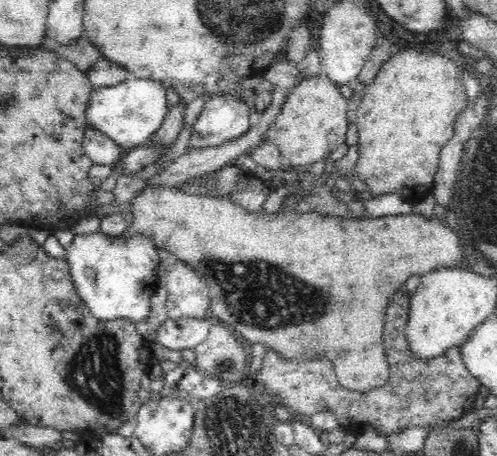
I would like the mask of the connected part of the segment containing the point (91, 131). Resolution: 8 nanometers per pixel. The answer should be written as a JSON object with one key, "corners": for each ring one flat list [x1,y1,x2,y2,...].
{"corners":[[86,126,84,130,83,150,87,158,106,166,119,165,126,152,111,138,91,126]]}

